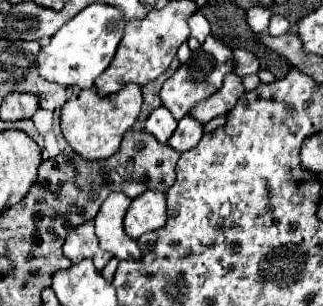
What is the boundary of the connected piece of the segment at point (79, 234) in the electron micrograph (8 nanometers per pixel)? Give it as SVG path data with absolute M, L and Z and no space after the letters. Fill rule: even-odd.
M84 222L82 226L74 228L66 242L64 242L64 256L72 262L78 264L80 260L90 258L92 264L96 266L96 270L102 270L108 260L112 258L110 252L104 252L98 244L96 232L94 232L94 222Z

